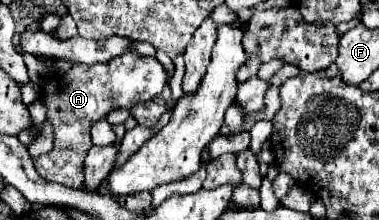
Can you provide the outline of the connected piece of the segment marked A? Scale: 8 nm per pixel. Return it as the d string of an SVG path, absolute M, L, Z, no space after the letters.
M125 52L105 64L73 64L67 74L53 76L41 90L41 100L47 108L47 120L55 132L55 146L51 152L35 160L35 168L41 178L59 182L71 188L81 188L85 180L83 160L93 146L89 126L107 118L111 110L131 110L139 102L147 102L161 94L167 84L167 72L155 58L139 56L137 52Z

